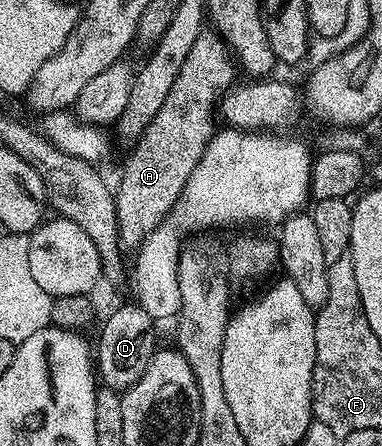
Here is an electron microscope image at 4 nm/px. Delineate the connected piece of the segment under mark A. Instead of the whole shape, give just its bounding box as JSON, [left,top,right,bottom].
[115,31,238,249]

